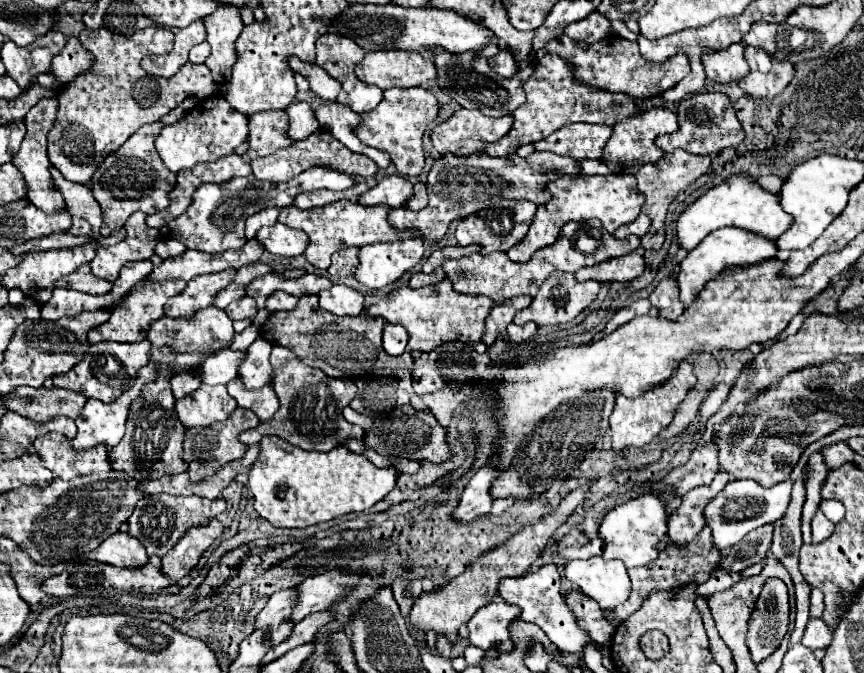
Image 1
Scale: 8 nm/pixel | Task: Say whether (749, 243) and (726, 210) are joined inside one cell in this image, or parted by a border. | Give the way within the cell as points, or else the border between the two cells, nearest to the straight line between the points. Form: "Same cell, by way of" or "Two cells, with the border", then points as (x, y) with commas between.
Two cells, with the border (689, 251), (696, 248), (708, 234), (720, 228), (730, 226), (745, 228), (754, 234), (776, 241)

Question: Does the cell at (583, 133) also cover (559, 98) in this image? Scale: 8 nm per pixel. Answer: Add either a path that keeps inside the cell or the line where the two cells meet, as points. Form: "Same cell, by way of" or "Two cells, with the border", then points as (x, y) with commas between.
Two cells, with the border (534, 145), (536, 142), (550, 136), (552, 132), (556, 132), (556, 130), (560, 130), (560, 128), (568, 124), (605, 124), (613, 127)

